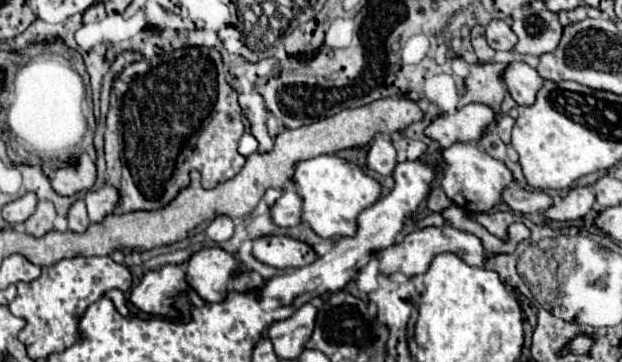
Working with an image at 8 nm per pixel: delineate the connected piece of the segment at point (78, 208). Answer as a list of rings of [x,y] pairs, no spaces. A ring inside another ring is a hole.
[[[75,201],[75,205],[69,209],[69,231],[75,233],[83,233],[89,227],[89,217],[87,217],[87,209],[83,201]]]

